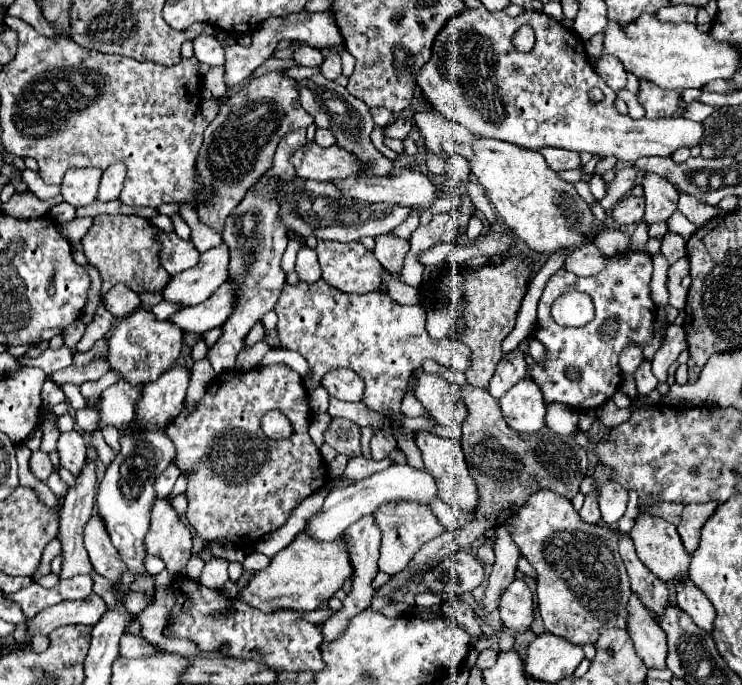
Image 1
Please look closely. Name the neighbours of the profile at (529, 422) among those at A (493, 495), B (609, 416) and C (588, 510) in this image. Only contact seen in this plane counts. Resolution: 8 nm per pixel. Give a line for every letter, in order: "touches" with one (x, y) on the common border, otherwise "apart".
A: touches (511, 426)
B: apart
C: apart

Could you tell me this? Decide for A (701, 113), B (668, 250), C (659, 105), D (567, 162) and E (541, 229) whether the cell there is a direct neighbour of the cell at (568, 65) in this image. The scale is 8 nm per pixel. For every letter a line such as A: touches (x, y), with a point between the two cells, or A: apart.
A: touches (690, 119)
B: apart
C: touches (660, 117)
D: touches (560, 148)
E: touches (507, 142)

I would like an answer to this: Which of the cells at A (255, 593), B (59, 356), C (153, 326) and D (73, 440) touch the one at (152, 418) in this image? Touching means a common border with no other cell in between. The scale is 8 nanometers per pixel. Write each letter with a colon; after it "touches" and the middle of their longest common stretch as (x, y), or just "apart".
A: apart
B: apart
C: touches (158, 376)
D: apart

